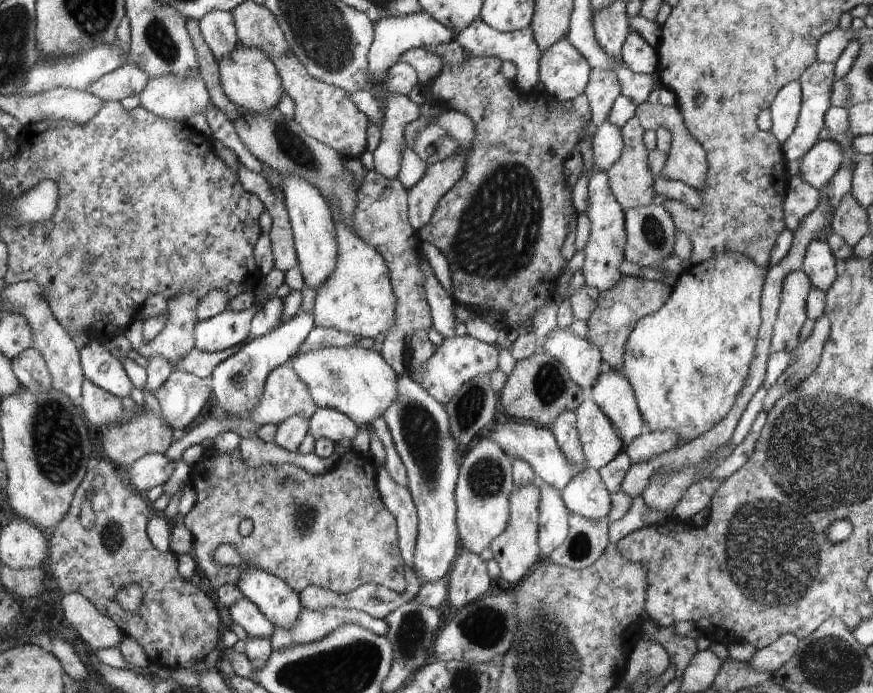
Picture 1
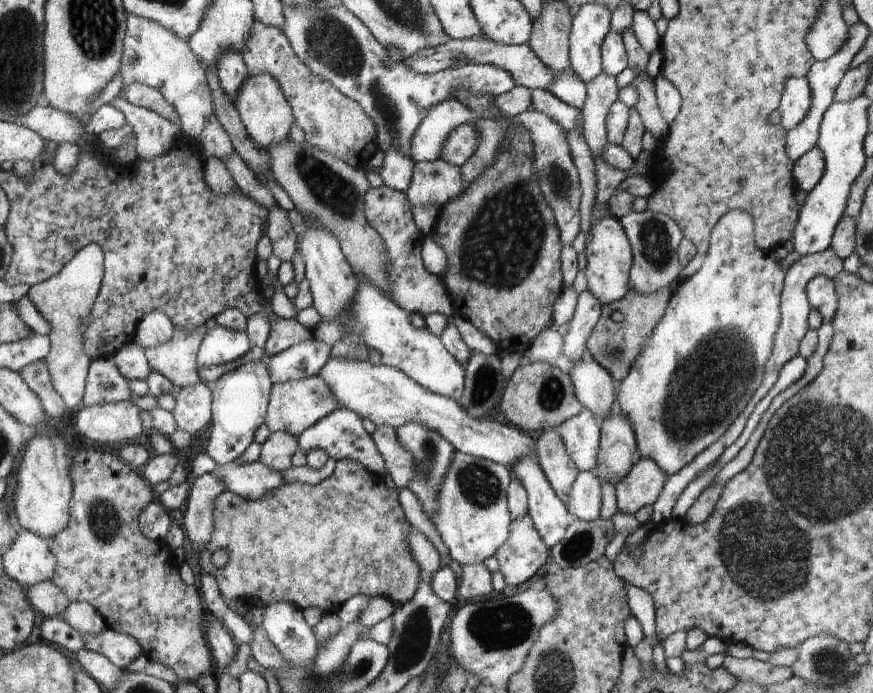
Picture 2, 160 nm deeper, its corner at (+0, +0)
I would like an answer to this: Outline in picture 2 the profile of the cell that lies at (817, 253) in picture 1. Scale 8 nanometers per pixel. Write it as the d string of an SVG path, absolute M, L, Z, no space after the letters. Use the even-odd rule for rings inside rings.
M821 274L806 285L806 296L812 309L817 310L823 322L830 323L837 309L837 294L833 280Z

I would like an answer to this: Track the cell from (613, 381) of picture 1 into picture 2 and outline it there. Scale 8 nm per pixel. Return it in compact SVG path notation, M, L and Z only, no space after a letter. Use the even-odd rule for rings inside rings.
M616 406L611 409L611 414L602 419L600 423L601 439L599 444L599 453L597 458L597 465L594 467L593 473L604 481L609 481L617 487L617 484L627 477L627 474L631 472L633 466L641 458L637 440L632 428L629 424L627 417Z

